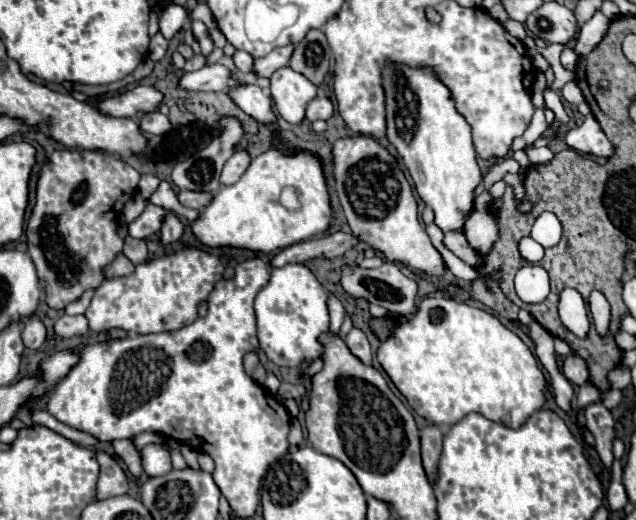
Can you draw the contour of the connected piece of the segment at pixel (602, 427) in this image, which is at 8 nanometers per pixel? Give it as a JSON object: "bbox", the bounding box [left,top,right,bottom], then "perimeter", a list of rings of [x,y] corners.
{"bbox":[583,404,615,468],"perimeter":[[[589,404],[583,412],[585,412],[587,428],[595,436],[595,448],[599,452],[599,458],[601,458],[603,466],[611,468],[611,462],[613,462],[611,442],[613,442],[613,436],[615,436],[613,416],[603,404]]]}

